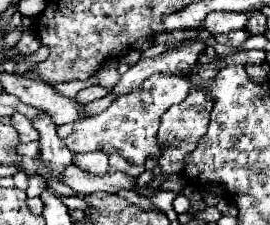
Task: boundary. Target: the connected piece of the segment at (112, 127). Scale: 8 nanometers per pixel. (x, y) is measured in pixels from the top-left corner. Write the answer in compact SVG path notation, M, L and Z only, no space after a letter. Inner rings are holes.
M153 74L137 90L119 96L105 112L89 116L85 120L63 124L57 128L59 138L73 152L103 152L103 154L121 154L131 164L145 164L151 156L161 156L157 146L157 128L161 116L173 106L179 104L189 94L189 78L177 74Z

